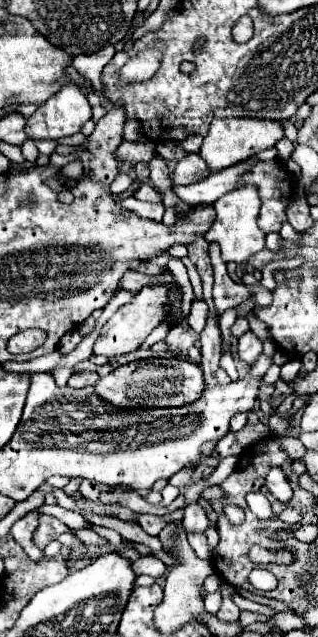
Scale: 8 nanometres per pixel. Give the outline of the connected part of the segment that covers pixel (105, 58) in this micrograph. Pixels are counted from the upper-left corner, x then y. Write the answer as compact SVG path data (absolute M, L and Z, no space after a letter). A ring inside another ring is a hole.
M105 47L105 49L101 49L101 51L93 53L93 55L79 55L79 57L75 57L75 59L73 59L73 65L75 65L75 69L77 69L79 73L83 73L83 75L89 77L89 81L93 83L93 89L95 89L95 91L101 91L101 81L99 81L101 71L103 71L103 67L111 61L111 57L113 57L115 53L117 53L115 47Z

